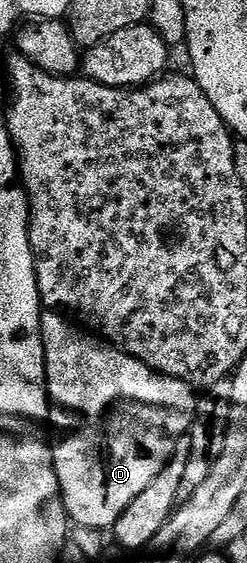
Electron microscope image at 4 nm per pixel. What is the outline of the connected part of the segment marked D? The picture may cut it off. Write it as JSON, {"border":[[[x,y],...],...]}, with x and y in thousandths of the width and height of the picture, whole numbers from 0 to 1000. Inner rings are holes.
{"border":[[[166,556],[162,595],[178,613],[178,671],[194,679],[194,703],[215,723],[247,721],[259,726],[215,726],[202,735],[202,750],[206,755],[227,755],[243,764],[275,764],[211,792],[211,828],[227,833],[235,845],[243,885],[259,890],[259,906],[304,933],[312,927],[316,933],[344,934],[356,941],[433,943],[478,924],[478,917],[494,917],[494,909],[510,909],[510,901],[611,860],[623,845],[640,845],[640,838],[656,838],[656,831],[680,822],[704,803],[713,783],[757,773],[794,737],[798,702],[785,698],[781,687],[761,686],[737,675],[611,657],[603,650],[575,647],[555,636],[514,629],[510,623],[478,622],[466,615],[417,604],[393,604],[368,591],[344,590],[320,577],[296,575],[263,565],[255,558]]]}

